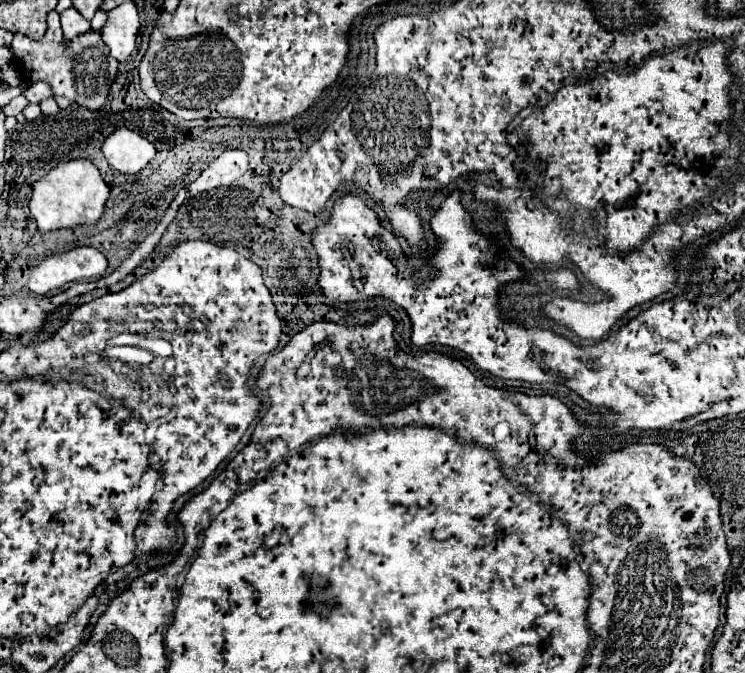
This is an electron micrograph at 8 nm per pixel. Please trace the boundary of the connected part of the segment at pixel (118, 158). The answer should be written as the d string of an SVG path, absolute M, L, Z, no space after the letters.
M116 129L102 143L102 153L110 167L120 173L142 171L156 155L154 145L132 129Z

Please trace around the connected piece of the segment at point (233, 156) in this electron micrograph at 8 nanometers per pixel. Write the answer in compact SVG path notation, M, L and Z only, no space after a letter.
M226 149L210 165L214 165L216 187L224 187L248 169L248 155L242 149Z

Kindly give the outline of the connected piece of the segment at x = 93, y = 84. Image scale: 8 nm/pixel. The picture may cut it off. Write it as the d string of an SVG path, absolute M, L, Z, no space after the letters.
M50 11L46 21L46 35L40 41L32 41L32 83L44 81L52 87L54 95L62 95L88 109L100 109L108 97L110 81L114 81L118 69L118 61L110 55L110 49L104 45L100 31L88 31L64 43L56 11Z

